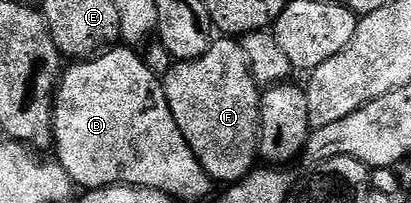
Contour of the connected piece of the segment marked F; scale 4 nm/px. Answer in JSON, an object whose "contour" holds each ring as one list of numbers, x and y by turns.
{"contour":[[212,40,205,55,192,61,175,61,170,71,161,80,165,99,169,103,169,111,173,111,173,119,177,119,177,127,181,127,181,135,185,135,185,143,189,143,193,155,197,155,201,167,211,176,212,182,234,183,242,181,248,173,256,168,259,157,261,89,253,79,247,56,238,40]]}

